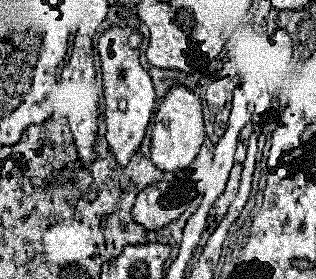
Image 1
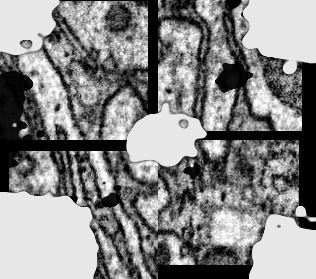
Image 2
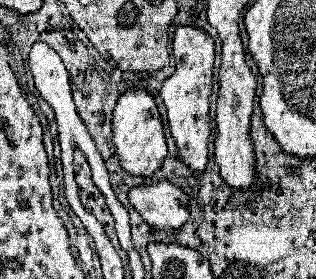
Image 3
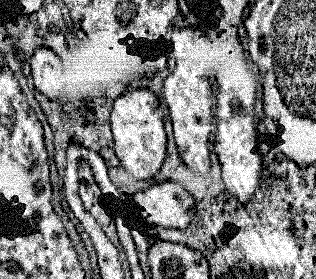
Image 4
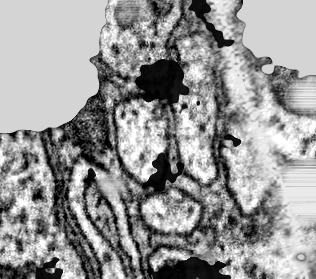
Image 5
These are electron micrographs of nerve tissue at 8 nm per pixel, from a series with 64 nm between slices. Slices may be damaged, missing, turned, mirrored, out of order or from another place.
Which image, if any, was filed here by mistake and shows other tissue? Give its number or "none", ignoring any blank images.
none

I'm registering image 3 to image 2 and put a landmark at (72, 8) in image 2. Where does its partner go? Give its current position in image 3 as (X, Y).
(82, 7)

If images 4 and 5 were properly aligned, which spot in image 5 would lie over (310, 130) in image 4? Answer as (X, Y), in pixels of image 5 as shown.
(307, 124)

